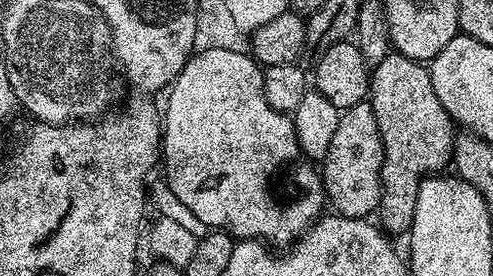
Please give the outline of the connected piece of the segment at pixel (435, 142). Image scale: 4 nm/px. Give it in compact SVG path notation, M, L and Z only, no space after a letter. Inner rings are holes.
M390 52L378 66L372 67L369 75L367 101L369 107L375 112L375 120L379 124L379 136L383 140L381 205L379 207L381 222L379 221L379 226L382 231L388 232L390 235L404 235L413 227L415 204L419 200L421 183L430 176L440 175L444 171L441 169L450 165L453 157L455 123L447 112L447 108L443 108L443 104L439 104L439 96L435 96L435 87L431 84L428 65L396 52Z

